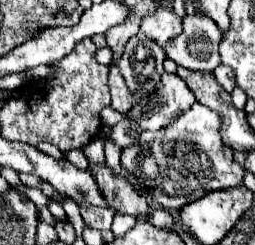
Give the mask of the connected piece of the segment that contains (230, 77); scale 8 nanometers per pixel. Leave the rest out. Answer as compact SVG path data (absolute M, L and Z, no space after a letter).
M219 64L219 66L213 70L213 76L215 76L217 82L223 86L223 90L227 90L227 92L233 90L233 86L235 86L235 74L233 74L233 70L231 70L229 66Z

